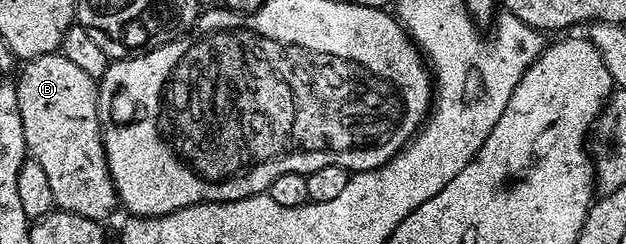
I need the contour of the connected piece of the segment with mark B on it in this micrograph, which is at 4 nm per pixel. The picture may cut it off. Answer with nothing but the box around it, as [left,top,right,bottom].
[16,51,119,222]

